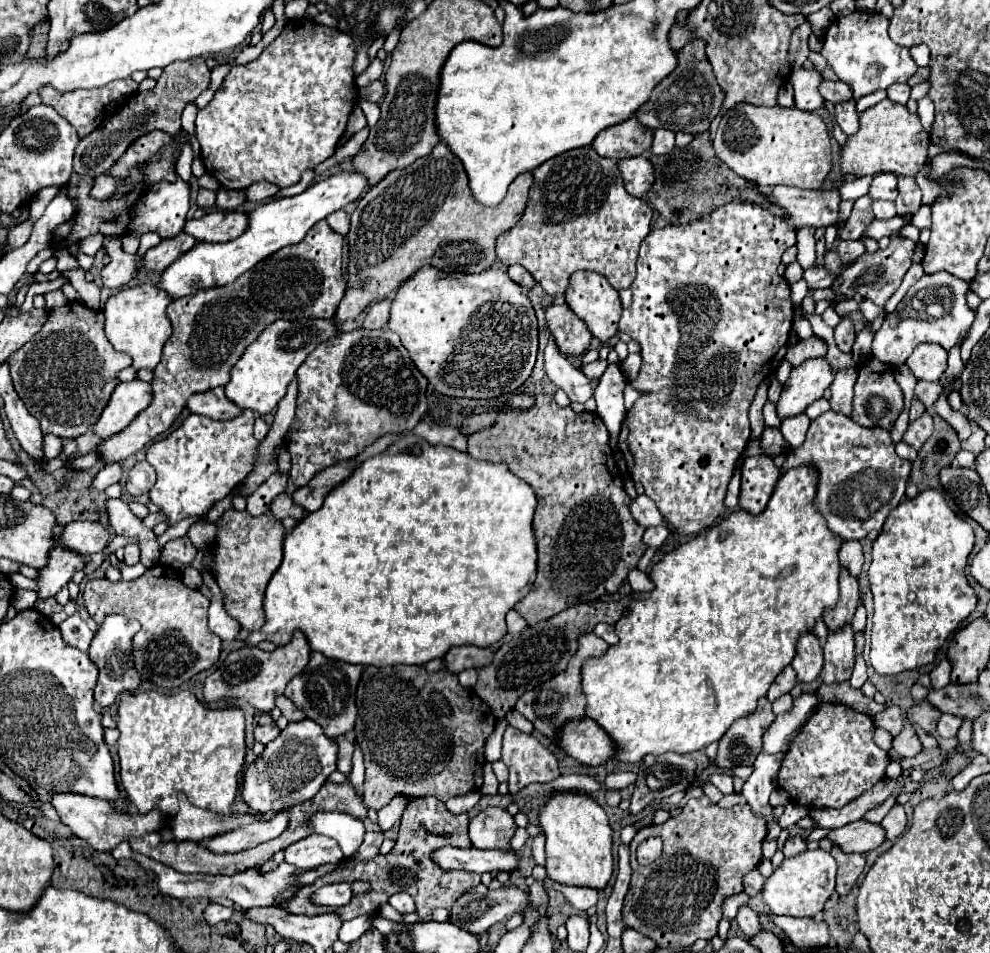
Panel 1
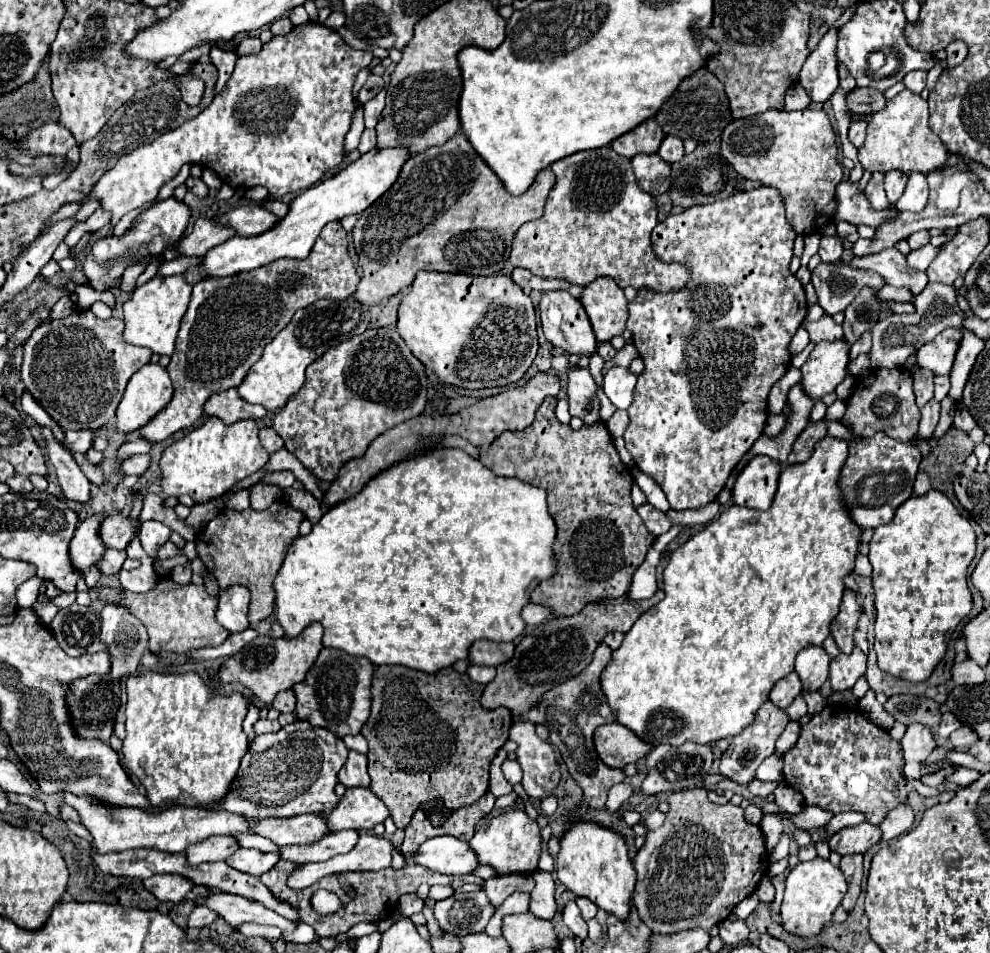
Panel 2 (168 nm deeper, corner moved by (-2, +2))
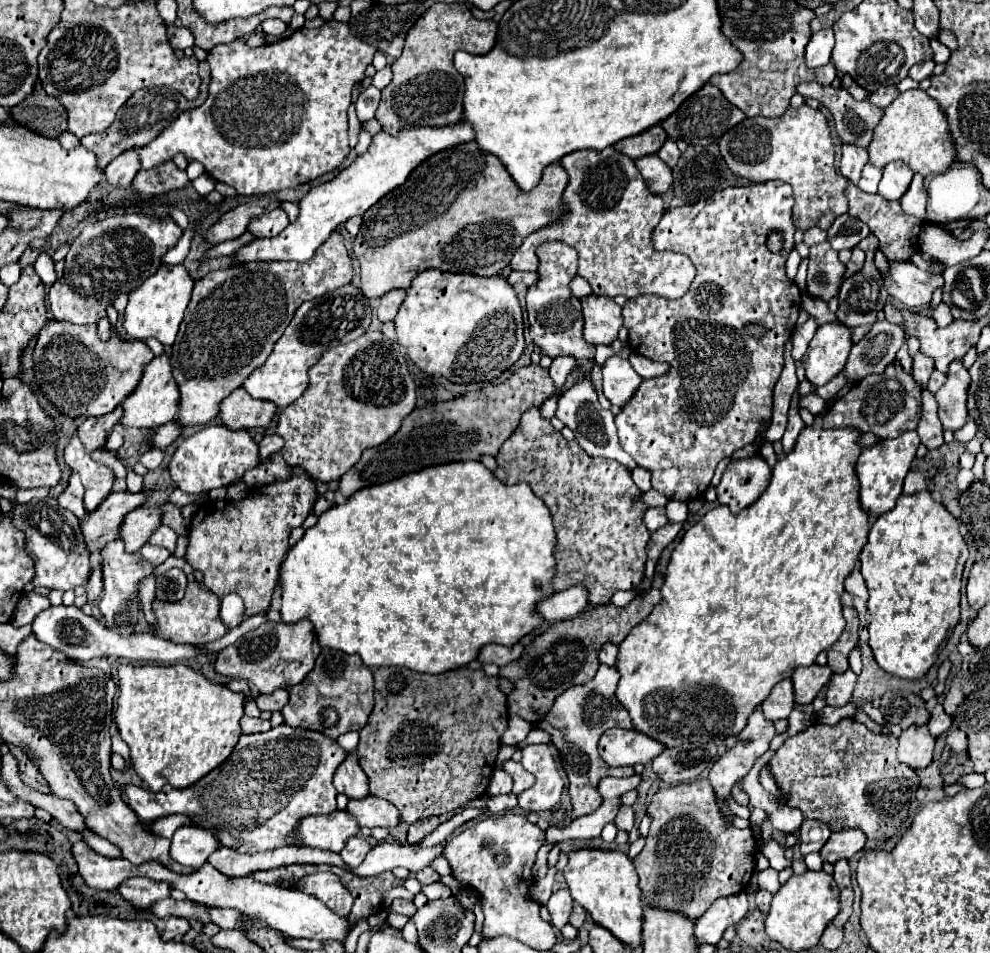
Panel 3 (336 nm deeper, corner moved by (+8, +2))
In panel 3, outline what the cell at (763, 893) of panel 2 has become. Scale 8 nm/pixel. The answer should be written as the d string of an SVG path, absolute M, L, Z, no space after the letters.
M759 890L759 892L755 894L755 900L757 900L757 908L759 908L763 914L767 914L767 912L769 912L769 906L771 906L771 898L773 898L773 894L771 894L771 892L767 892L767 890Z

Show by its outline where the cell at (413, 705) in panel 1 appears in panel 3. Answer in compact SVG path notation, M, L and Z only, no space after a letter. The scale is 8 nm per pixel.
M377 668L373 674L375 708L367 726L361 730L357 746L361 768L369 778L371 796L389 800L397 806L405 824L453 812L465 802L483 796L495 770L499 738L507 728L507 696L499 690L497 678L471 668L459 668L437 676L407 668Z

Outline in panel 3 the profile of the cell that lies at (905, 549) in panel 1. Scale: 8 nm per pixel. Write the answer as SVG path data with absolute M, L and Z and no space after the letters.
M927 490L897 498L893 510L875 520L869 532L869 542L861 556L861 574L869 590L869 646L877 664L899 678L917 680L929 672L939 656L939 648L949 632L959 622L959 590L967 562L967 544L959 534L959 520L947 508L931 498Z

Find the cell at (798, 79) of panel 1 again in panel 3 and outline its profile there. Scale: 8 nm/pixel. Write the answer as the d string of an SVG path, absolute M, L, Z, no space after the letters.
M823 28L819 32L815 32L807 44L805 50L805 58L807 58L807 66L809 68L819 68L823 64L827 64L831 60L831 52L835 46L835 34L833 28Z

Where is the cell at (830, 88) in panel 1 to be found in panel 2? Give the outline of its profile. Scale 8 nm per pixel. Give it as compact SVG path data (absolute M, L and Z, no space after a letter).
M855 88L847 92L847 108L857 114L873 114L885 106L885 98L877 90Z

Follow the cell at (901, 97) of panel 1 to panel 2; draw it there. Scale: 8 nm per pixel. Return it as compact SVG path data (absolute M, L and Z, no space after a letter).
M923 70L909 72L909 74L905 74L903 84L905 84L905 88L911 90L913 94L921 94L921 90L925 88L925 78L927 78L927 72L923 72Z

